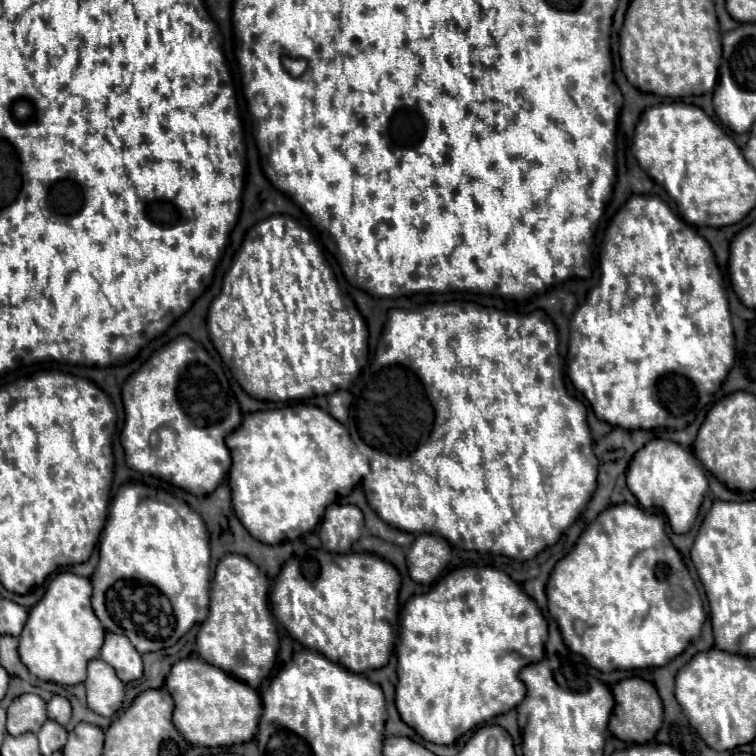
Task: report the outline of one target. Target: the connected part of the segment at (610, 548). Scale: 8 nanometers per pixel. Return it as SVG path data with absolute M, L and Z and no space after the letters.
M630 503L610 505L580 535L576 547L556 563L548 585L548 611L556 619L566 647L582 655L598 671L664 667L690 641L700 637L704 607L680 553L664 533L664 519Z

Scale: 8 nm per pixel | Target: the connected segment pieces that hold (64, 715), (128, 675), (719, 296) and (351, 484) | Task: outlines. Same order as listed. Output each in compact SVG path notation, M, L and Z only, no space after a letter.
M54 695L48 701L48 719L56 721L60 725L66 725L70 721L70 715L72 715L72 707L70 707L70 701L68 699Z
M106 633L106 639L100 651L100 659L112 665L116 669L116 675L124 683L130 683L142 677L142 657L136 651L136 647L128 641L128 637L124 635Z
M632 195L626 205L616 213L610 227L606 231L603 249L600 254L600 283L596 289L590 291L586 303L576 309L572 321L570 321L570 341L568 347L568 377L578 393L582 393L588 403L592 405L594 415L600 421L606 421L610 425L622 427L622 429L684 429L690 425L700 411L710 403L710 397L714 395L716 387L720 389L722 381L726 379L728 371L734 365L734 331L732 331L732 319L728 301L722 289L722 275L716 265L714 253L704 237L696 233L692 225L682 221L664 201L658 197L646 197L646 195Z
M314 405L250 413L240 429L226 437L226 445L232 453L228 483L234 511L250 535L268 545L312 531L326 507L350 495L370 469L368 459L352 445L348 429Z

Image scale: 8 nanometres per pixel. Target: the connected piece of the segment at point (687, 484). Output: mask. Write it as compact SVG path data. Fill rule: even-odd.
M654 439L636 453L632 465L628 467L626 481L628 489L636 495L642 507L662 509L674 533L688 533L692 529L704 493L708 491L708 479L704 475L704 467L694 457L694 453L666 439Z

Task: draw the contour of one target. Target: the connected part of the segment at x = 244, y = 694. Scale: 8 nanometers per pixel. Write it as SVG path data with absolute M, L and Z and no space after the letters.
M192 655L172 667L166 687L176 703L174 725L188 743L214 749L240 745L254 739L262 713L260 695L222 669L216 669L214 665L208 665L200 657Z

